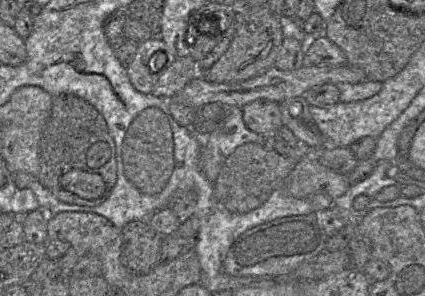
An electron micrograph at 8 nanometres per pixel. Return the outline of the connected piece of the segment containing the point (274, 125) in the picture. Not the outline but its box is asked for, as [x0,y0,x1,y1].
[241,100,282,134]

